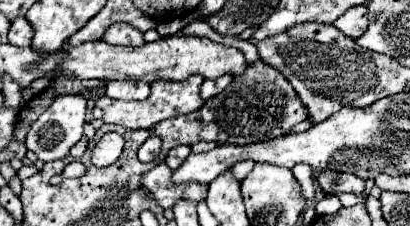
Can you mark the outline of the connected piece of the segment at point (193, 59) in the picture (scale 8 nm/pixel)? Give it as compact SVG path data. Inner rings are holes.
M167 36L155 42L147 42L141 48L109 46L103 40L85 42L71 48L65 60L57 66L57 74L77 76L77 78L105 78L105 80L185 80L191 74L201 74L203 78L219 78L223 74L239 76L247 68L247 60L241 50L217 44L209 38L197 36Z

